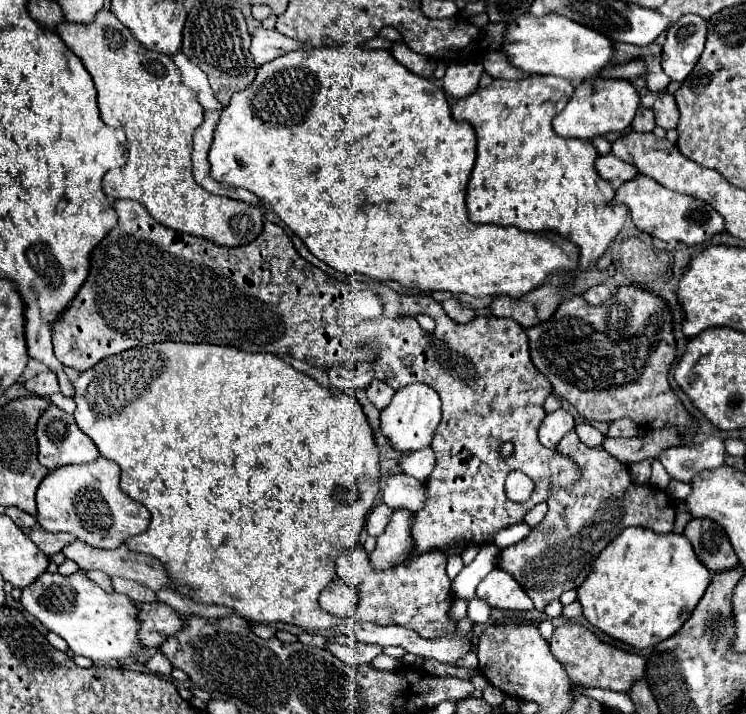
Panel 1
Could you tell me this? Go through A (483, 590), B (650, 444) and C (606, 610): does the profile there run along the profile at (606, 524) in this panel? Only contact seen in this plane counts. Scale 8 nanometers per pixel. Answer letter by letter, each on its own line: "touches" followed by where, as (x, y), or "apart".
A: touches (519, 584)
B: touches (612, 456)
C: touches (615, 538)

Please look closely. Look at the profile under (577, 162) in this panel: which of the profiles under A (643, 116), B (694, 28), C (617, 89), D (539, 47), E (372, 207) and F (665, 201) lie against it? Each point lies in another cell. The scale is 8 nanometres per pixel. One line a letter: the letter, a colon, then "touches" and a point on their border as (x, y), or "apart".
A: apart
B: apart
C: touches (558, 114)
D: touches (550, 75)
E: touches (500, 224)
F: touches (621, 202)

